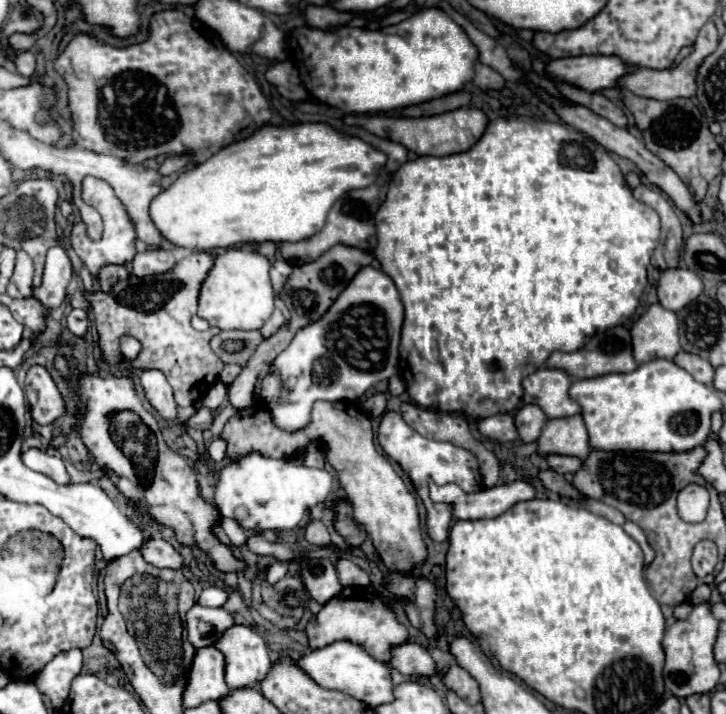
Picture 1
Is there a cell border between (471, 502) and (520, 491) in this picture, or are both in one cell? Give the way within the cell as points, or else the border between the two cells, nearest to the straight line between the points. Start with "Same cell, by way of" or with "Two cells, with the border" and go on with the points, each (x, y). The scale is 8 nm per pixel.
Same cell, by way of (494, 494)

